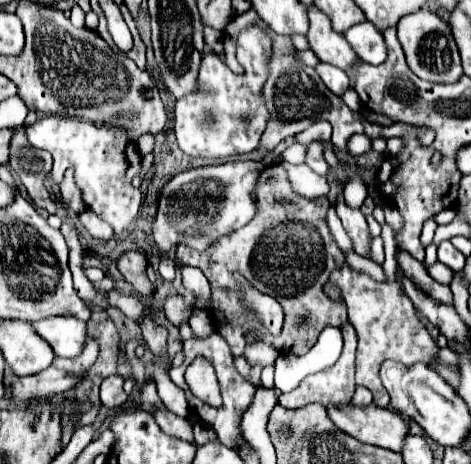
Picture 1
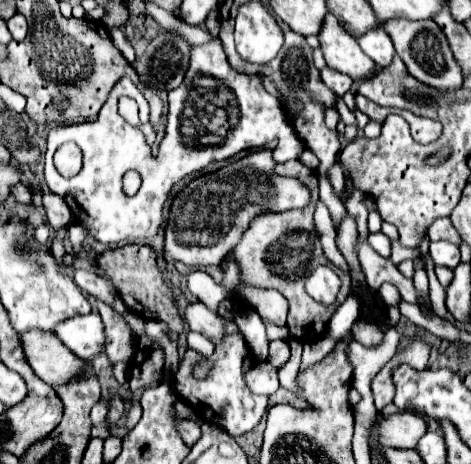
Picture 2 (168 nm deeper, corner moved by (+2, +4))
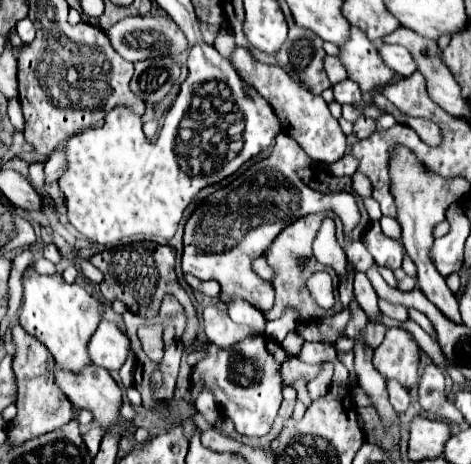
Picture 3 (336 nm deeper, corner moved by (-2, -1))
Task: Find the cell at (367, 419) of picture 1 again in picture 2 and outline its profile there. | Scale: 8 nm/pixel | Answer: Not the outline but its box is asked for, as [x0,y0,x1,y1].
[372,412,428,448]

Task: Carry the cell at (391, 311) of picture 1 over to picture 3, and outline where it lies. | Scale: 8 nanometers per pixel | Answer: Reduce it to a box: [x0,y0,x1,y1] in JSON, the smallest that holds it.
[308,272,334,309]

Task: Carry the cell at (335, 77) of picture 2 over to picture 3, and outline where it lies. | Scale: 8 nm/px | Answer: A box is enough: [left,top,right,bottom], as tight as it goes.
[332,79,362,105]

